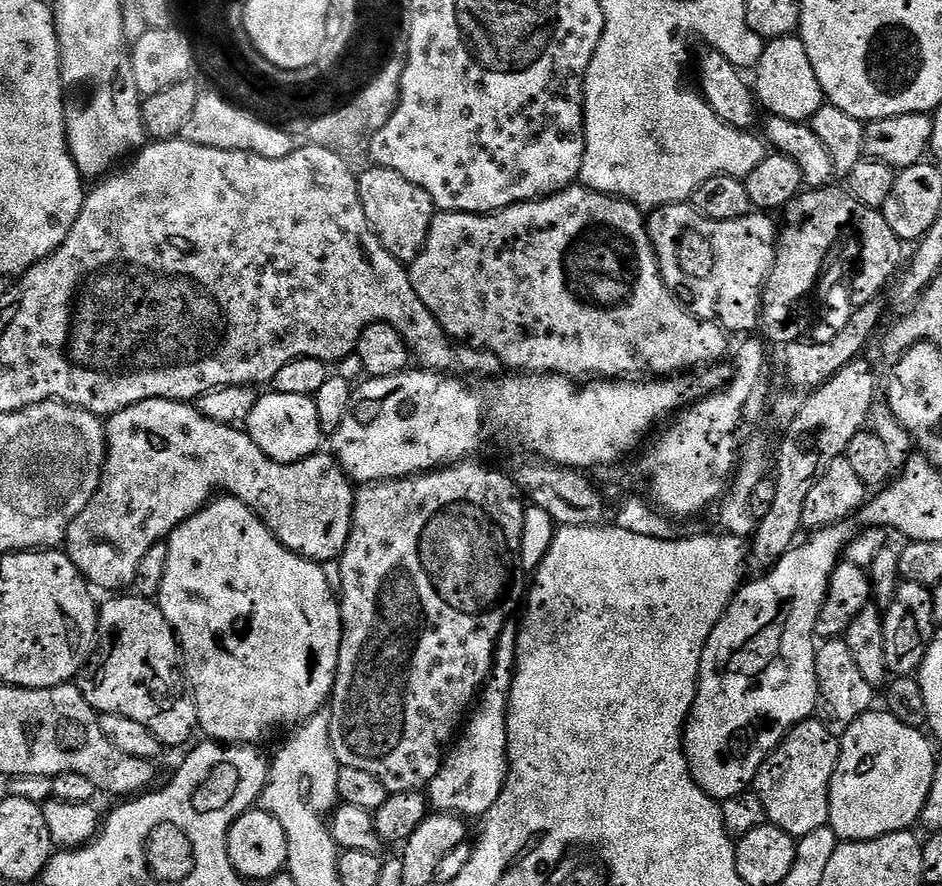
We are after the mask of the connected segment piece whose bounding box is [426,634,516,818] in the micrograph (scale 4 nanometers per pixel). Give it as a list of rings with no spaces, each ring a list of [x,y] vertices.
[[[505,634],[496,646],[492,674],[478,697],[479,703],[471,709],[458,739],[449,747],[438,774],[426,789],[426,799],[435,811],[483,818],[488,815],[490,806],[498,802],[508,774],[508,695],[515,670],[516,642]]]

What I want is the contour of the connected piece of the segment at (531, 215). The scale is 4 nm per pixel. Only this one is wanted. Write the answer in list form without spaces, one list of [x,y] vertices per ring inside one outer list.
[[[573,186],[567,188],[564,192],[555,192],[552,196],[547,196],[545,200],[528,200],[525,204],[515,204],[509,208],[503,208],[501,212],[494,212],[487,216],[466,214],[465,212],[437,211],[430,222],[430,234],[426,238],[422,250],[410,261],[408,276],[412,280],[414,294],[418,294],[418,298],[422,298],[426,310],[430,310],[430,314],[434,314],[434,318],[440,323],[442,330],[448,335],[449,340],[455,342],[457,345],[463,346],[465,349],[475,349],[477,352],[489,352],[495,356],[496,360],[499,361],[505,369],[515,370],[520,374],[555,374],[558,376],[567,376],[569,378],[599,378],[602,380],[619,380],[621,378],[671,378],[677,374],[683,373],[685,370],[700,370],[705,366],[715,365],[717,362],[723,361],[720,359],[728,352],[729,333],[725,332],[718,324],[710,324],[705,320],[697,320],[696,317],[692,315],[691,311],[689,311],[685,305],[681,304],[672,291],[664,285],[664,280],[660,277],[660,267],[656,261],[656,254],[652,250],[652,245],[648,243],[645,213],[637,208],[635,204],[631,204],[629,200],[619,200],[617,196],[603,196],[601,192],[594,192],[583,186]]]

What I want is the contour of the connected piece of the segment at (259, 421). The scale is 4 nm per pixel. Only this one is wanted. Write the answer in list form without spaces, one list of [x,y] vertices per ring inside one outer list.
[[[268,390],[257,399],[254,410],[246,422],[249,438],[270,458],[279,464],[293,464],[321,451],[320,443],[325,443],[326,433],[318,422],[318,406],[315,399],[302,394],[278,394]]]

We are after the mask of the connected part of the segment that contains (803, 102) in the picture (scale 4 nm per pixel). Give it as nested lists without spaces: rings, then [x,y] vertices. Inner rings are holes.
[[[799,35],[779,36],[776,40],[767,41],[763,45],[759,62],[754,65],[754,72],[756,99],[763,111],[765,108],[773,117],[808,122],[826,103],[818,74],[814,74],[814,66],[810,66],[810,54],[806,54],[806,46]]]

